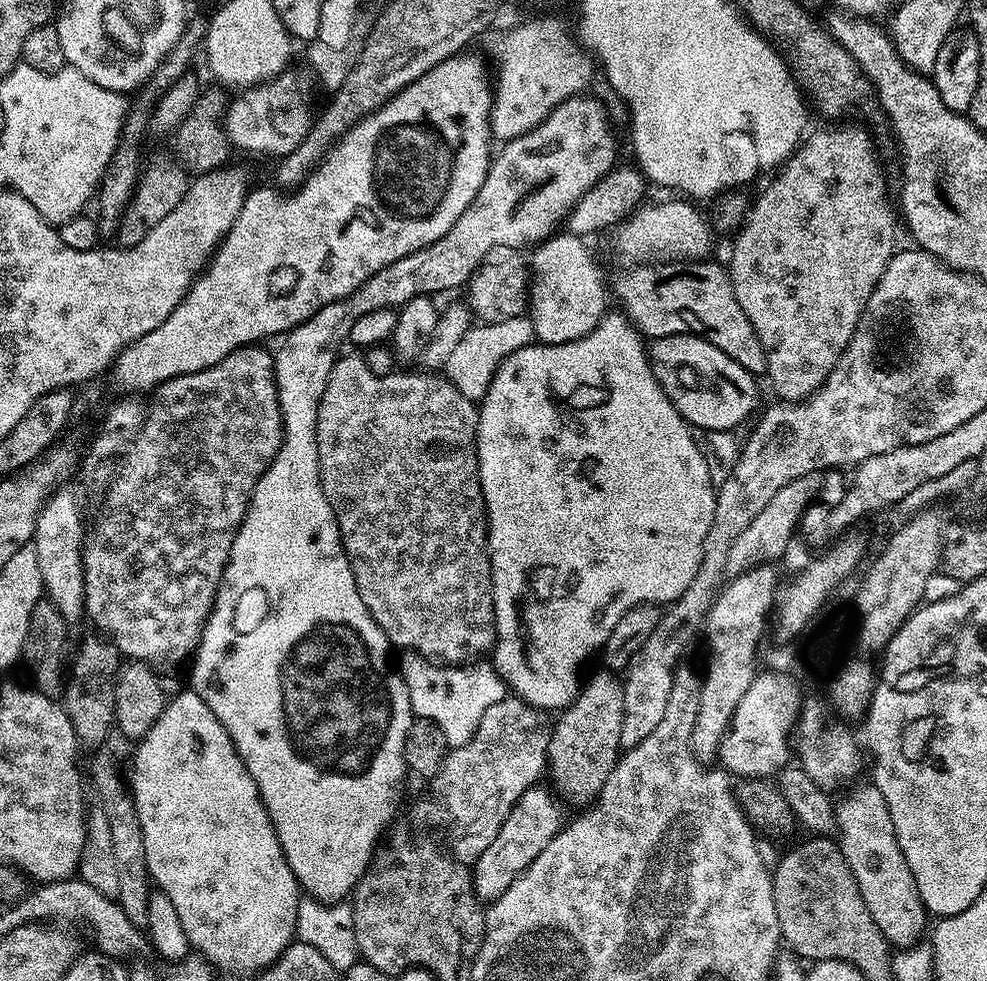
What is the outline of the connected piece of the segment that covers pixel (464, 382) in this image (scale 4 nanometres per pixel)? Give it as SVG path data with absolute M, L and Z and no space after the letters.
M527 315L506 318L500 323L480 322L469 328L468 332L458 342L458 346L450 353L442 367L443 375L447 376L449 382L460 391L466 398L473 402L483 400L492 380L504 357L514 352L524 351L525 346L533 343L534 335L532 324Z

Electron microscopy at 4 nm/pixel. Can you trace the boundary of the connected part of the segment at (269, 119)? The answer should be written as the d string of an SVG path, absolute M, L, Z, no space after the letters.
M285 70L267 82L249 87L236 101L231 101L226 113L227 138L238 149L261 152L264 156L288 156L300 145L306 126L314 120L308 113L308 80L300 72Z

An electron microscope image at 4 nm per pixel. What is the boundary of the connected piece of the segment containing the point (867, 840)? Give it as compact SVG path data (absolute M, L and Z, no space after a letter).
M875 786L860 788L841 804L835 805L835 823L838 832L840 830L838 843L842 854L858 882L862 902L866 902L866 910L870 910L870 918L874 918L878 930L888 939L889 945L895 947L897 944L900 948L908 948L918 943L924 927L925 932L929 927L930 913L918 894L914 874L910 874L910 862L906 862L906 854L902 854L902 846L898 846L894 818L890 818L886 798L882 798Z

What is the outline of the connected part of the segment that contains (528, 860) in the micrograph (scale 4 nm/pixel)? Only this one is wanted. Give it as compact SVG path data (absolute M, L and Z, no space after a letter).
M540 787L527 788L520 795L519 800L513 804L508 817L496 829L496 835L492 837L486 850L482 850L476 863L471 865L472 889L476 891L477 901L491 902L502 898L502 894L510 890L512 883L530 867L534 858L538 858L538 854L542 854L542 850L546 850L546 846L560 831L562 827L561 805L557 803L553 793L547 787L546 789Z

